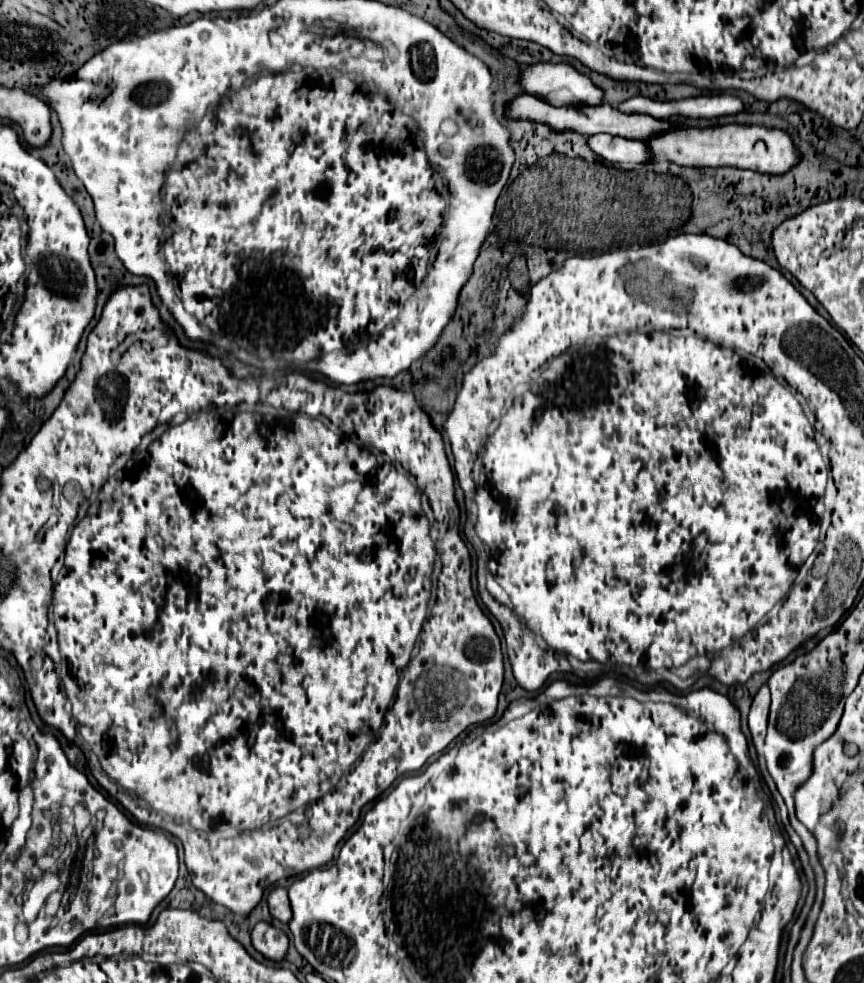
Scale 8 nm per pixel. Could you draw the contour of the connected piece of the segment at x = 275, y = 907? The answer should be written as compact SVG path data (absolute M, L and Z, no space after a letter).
M277 887L271 891L269 895L269 911L275 919L279 919L281 923L289 923L291 921L291 903L287 897L287 889Z

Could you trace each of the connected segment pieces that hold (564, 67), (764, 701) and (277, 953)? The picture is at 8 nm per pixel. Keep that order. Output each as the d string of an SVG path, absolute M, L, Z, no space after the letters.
M535 63L535 65L521 67L519 83L521 83L523 91L527 91L539 99L545 99L553 107L601 105L603 103L603 91L599 87L595 87L587 75L581 75L569 63Z
M763 685L759 689L759 693L755 695L751 711L749 711L749 729L751 729L753 743L755 743L759 755L763 755L763 743L765 743L767 719L769 719L769 705L771 705L771 691L769 691L769 685Z
M257 923L253 933L253 947L271 961L283 961L289 949L289 937L269 923Z

